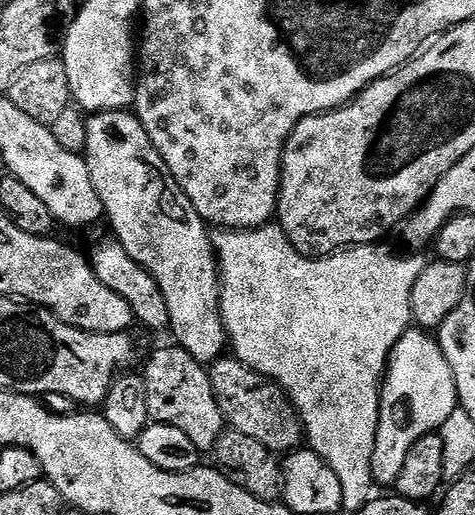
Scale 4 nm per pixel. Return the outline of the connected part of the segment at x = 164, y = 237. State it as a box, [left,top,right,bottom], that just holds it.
[85,110,229,363]

